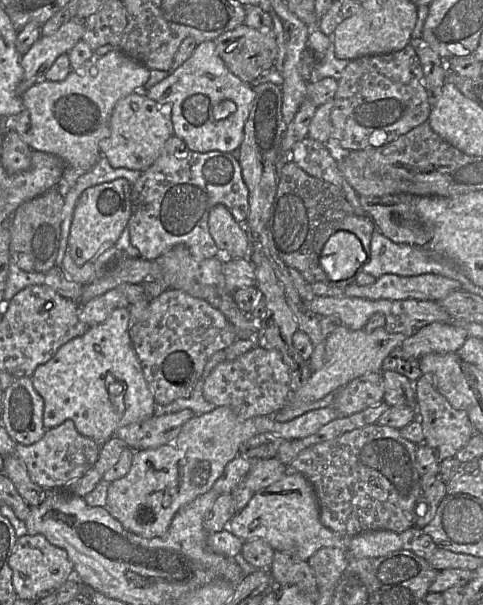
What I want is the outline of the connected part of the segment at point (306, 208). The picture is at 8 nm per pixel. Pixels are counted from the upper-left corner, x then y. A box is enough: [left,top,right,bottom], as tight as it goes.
[267,161,375,287]

